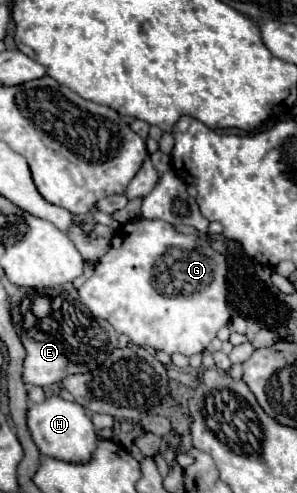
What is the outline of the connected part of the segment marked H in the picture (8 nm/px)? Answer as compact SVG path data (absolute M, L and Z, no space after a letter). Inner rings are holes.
M50 396L40 404L30 404L28 408L28 428L30 434L38 446L38 450L44 456L74 462L74 464L86 464L92 460L96 452L96 428L92 420L86 416L84 408L76 402L68 402L60 396Z

